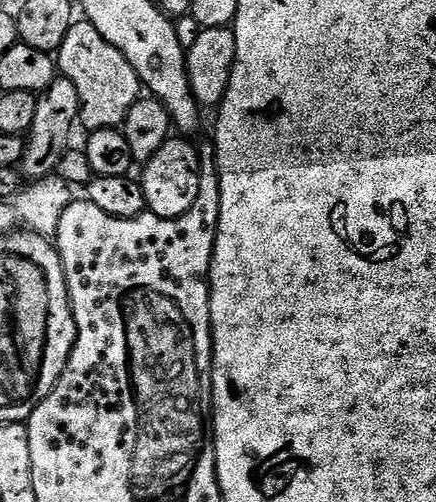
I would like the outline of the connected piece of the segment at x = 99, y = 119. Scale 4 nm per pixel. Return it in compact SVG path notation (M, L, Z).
M86 20L72 22L69 32L65 32L65 40L57 52L57 70L62 77L69 79L73 84L73 88L77 88L77 96L79 97L79 122L81 123L82 129L84 126L84 131L87 132L122 127L129 108L133 108L133 104L141 97L141 83L137 72L133 72L133 64L129 64L129 60L125 60L125 56L121 56L121 52L117 52L117 48L113 48L113 44L109 44L109 40L105 40L105 36L101 36L101 32L97 32L97 28L93 28L93 24Z

